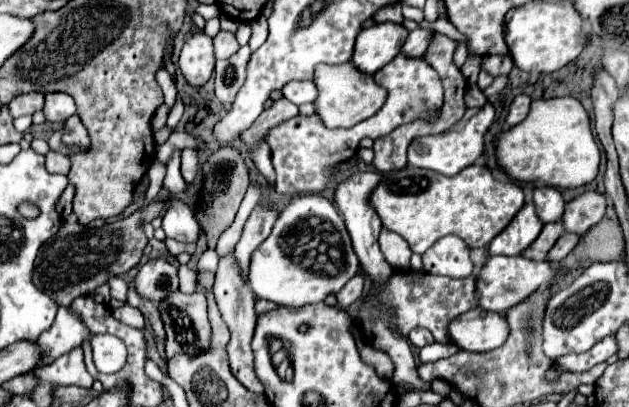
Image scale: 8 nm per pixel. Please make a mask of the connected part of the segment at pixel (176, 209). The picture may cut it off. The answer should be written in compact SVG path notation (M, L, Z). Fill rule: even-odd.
M170 199L166 215L162 219L162 229L166 237L178 241L196 241L200 225L186 203L182 203L180 199Z

